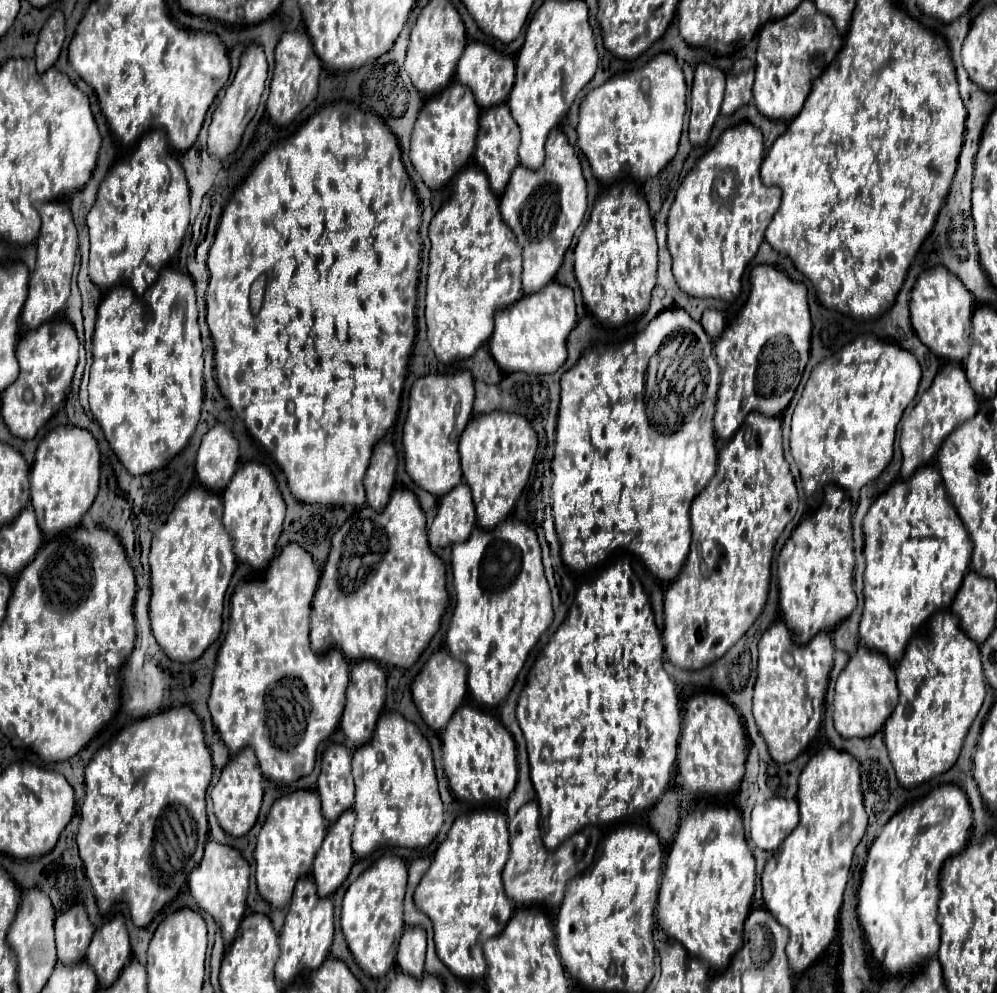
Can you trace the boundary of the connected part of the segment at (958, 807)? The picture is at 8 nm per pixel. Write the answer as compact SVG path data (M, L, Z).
M941 784L917 804L901 808L871 844L857 914L873 958L891 974L921 968L927 958L937 954L939 868L945 858L959 854L967 846L971 824L971 806L963 790L955 784Z

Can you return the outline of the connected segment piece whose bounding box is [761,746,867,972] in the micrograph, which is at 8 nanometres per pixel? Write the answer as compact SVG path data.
M821 746L799 776L797 802L801 820L767 860L761 882L767 910L791 932L787 944L791 970L803 972L835 936L853 852L867 828L861 772L855 756Z

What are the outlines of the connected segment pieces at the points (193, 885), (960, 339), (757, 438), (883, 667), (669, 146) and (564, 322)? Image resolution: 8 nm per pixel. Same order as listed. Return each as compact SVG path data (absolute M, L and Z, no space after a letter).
M209 840L205 844L205 852L203 852L199 866L195 866L193 872L189 874L189 890L195 898L195 902L205 912L209 912L215 918L215 922L221 926L225 946L229 946L233 942L239 922L245 916L247 886L249 886L249 864L243 860L241 852L231 846Z
M931 268L917 278L911 292L911 324L925 346L937 356L953 362L963 362L971 348L971 312L975 308L971 292L963 288L957 276L951 276L947 268Z
M751 412L743 428L721 448L713 480L691 502L691 552L683 570L665 592L663 642L675 666L687 670L703 668L721 658L749 630L769 594L773 546L787 522L795 516L795 510L797 490L791 468L783 456L781 420L777 416Z
M857 648L835 684L835 730L843 738L865 738L879 732L895 708L895 698L897 678L889 660L885 656L879 656L879 652L871 652L869 648Z
M667 52L657 54L639 70L613 76L605 84L593 88L579 106L577 146L589 158L595 178L603 184L609 184L619 178L645 182L649 176L655 176L677 152L683 116L687 108L685 102L687 102L687 86L683 70L679 62Z
M551 282L545 288L541 288L539 292L527 294L527 296L519 298L515 304L511 304L507 308L499 308L499 312L495 312L495 332L489 340L491 356L495 358L495 362L499 364L499 368L503 372L517 372L517 370L527 372L527 374L555 372L557 368L561 368L561 364L567 358L565 340L567 340L569 332L575 328L575 324L577 324L577 314L575 314L573 290L559 282Z

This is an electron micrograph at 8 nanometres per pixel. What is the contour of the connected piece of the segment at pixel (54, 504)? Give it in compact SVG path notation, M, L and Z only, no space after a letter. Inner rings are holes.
M57 426L39 444L31 468L31 502L39 528L45 534L57 534L79 526L83 514L91 508L101 478L101 452L97 438L79 426Z

